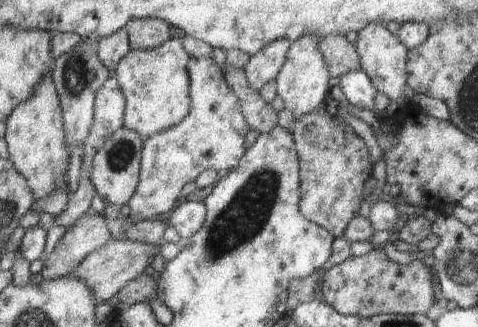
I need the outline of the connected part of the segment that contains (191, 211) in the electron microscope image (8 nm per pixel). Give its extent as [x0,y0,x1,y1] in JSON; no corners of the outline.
[164,200,206,240]

